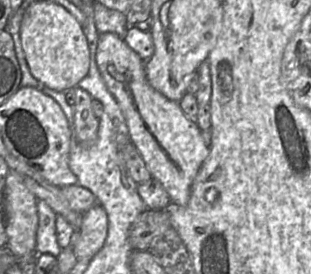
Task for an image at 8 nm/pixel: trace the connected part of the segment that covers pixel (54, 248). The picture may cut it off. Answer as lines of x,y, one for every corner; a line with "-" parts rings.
41,200
37,202
37,211
39,222
36,233
35,254
48,253
57,258
62,251
56,238
57,214
46,202

